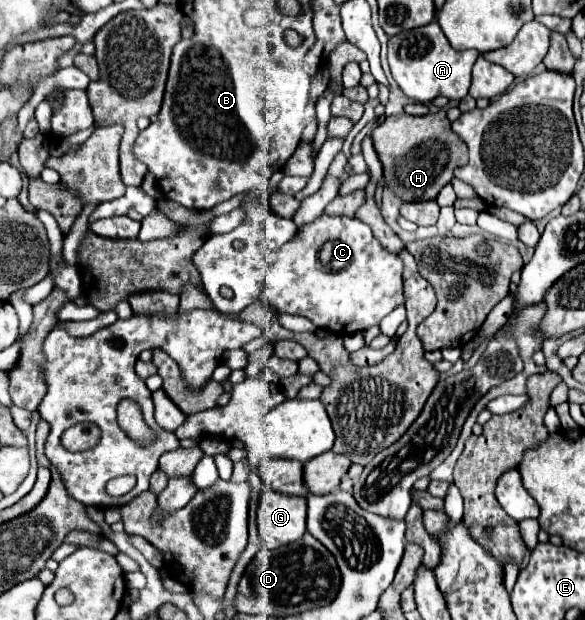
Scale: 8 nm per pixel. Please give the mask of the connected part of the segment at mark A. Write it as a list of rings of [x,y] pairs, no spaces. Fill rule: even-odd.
[[[436,22],[400,32],[388,40],[388,64],[392,76],[402,92],[416,102],[432,102],[436,96],[446,96],[450,100],[462,100],[468,96],[472,66],[478,56],[478,50],[454,50]]]

